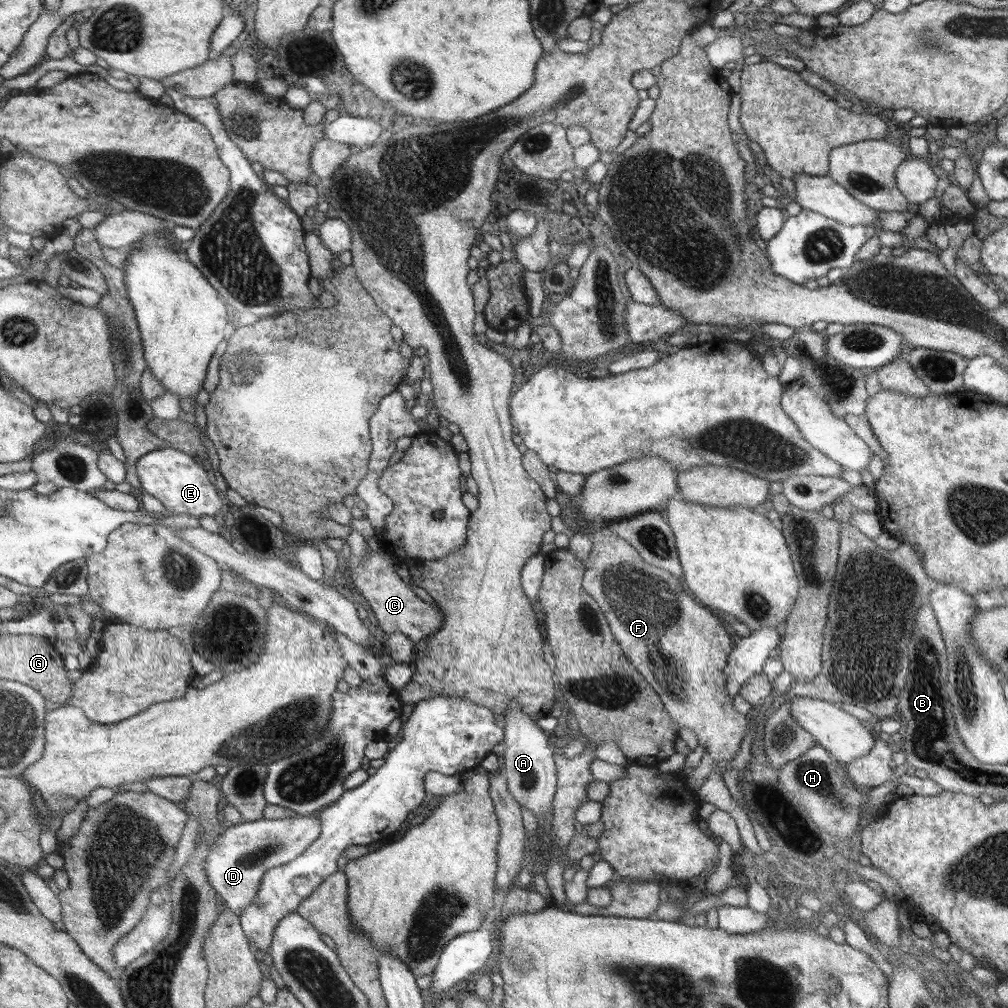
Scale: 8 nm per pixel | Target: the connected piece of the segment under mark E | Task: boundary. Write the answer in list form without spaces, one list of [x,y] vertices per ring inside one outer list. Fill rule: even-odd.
[[[169,446],[150,450],[137,459],[136,473],[143,493],[156,498],[174,515],[189,515],[194,519],[213,517],[223,506],[219,494],[207,478],[207,472],[184,451]]]

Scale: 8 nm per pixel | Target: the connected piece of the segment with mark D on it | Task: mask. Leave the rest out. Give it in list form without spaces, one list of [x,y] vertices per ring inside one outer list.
[[[319,811],[295,815],[293,818],[241,821],[227,825],[225,832],[212,842],[203,867],[212,889],[237,915],[254,900],[262,874],[270,868],[284,865],[299,857],[320,834]]]

